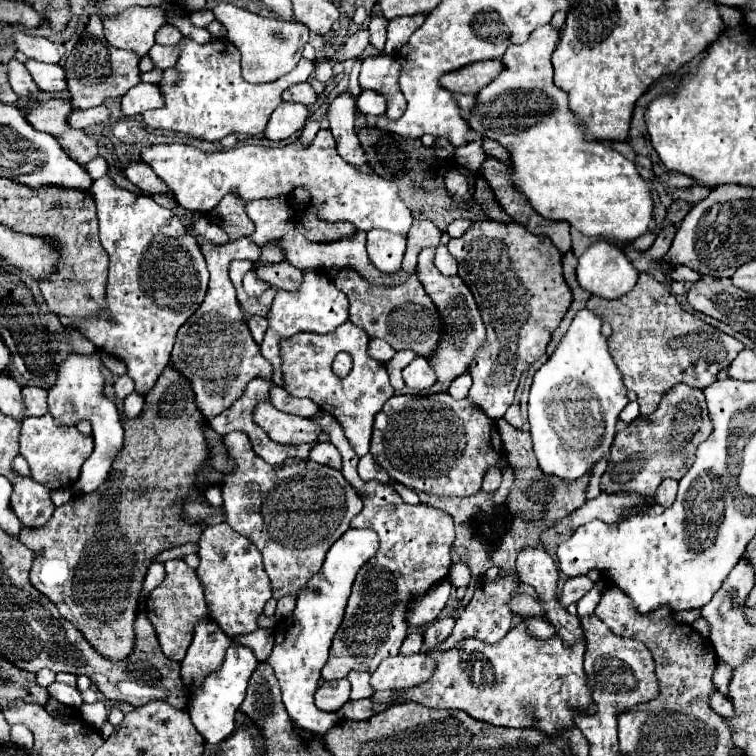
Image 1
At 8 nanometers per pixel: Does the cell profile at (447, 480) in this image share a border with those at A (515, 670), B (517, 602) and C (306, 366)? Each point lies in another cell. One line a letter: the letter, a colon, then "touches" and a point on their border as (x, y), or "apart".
A: apart
B: apart
C: touches (373, 421)

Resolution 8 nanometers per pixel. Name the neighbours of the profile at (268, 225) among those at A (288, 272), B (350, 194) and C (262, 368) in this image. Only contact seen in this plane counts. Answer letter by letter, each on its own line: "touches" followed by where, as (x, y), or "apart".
A: apart
B: touches (271, 200)
C: touches (253, 243)

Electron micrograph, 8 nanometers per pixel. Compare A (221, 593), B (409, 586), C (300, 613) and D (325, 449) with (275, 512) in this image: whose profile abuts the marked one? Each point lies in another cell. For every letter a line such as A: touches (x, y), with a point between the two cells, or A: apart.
A: touches (258, 551)
B: touches (344, 478)
C: touches (324, 560)
D: touches (324, 465)

